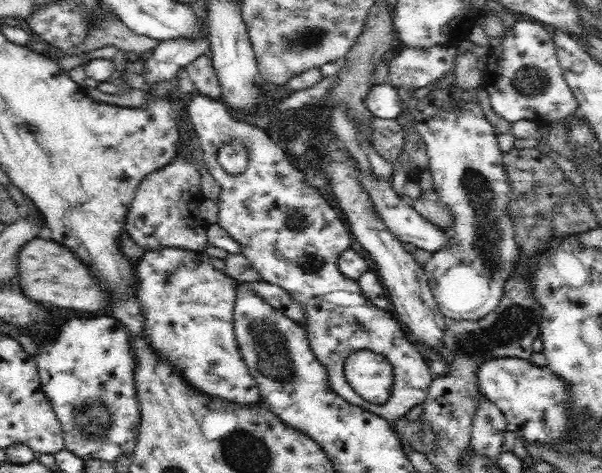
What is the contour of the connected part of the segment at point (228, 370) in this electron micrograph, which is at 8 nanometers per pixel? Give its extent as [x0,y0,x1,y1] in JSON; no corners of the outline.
[137,247,262,405]

